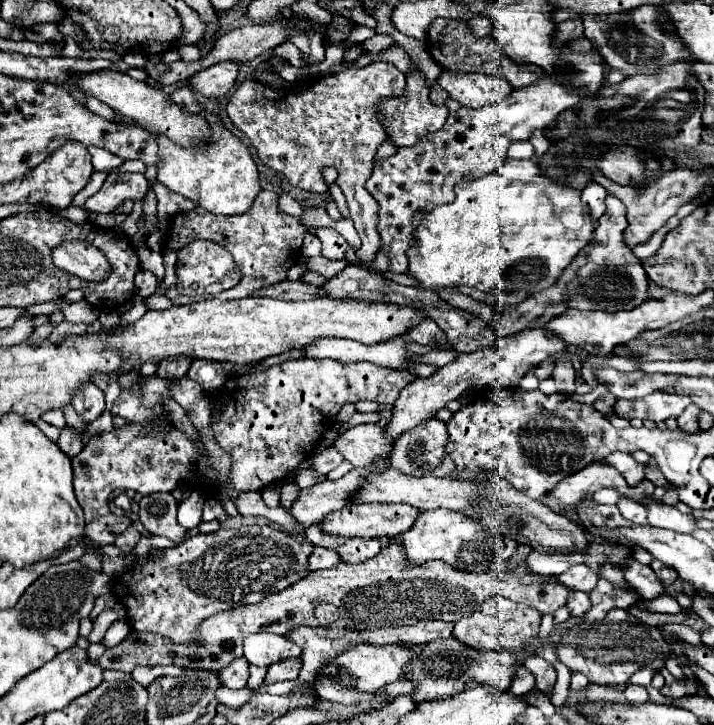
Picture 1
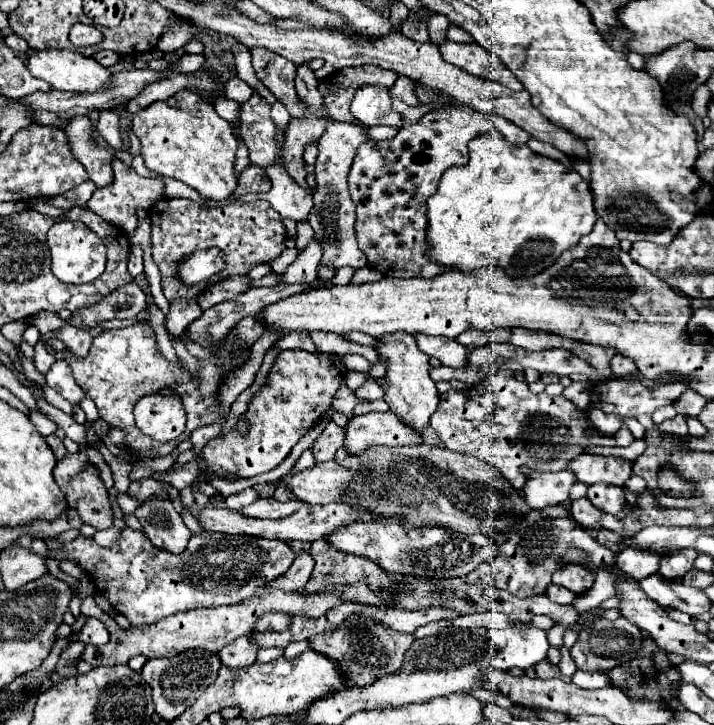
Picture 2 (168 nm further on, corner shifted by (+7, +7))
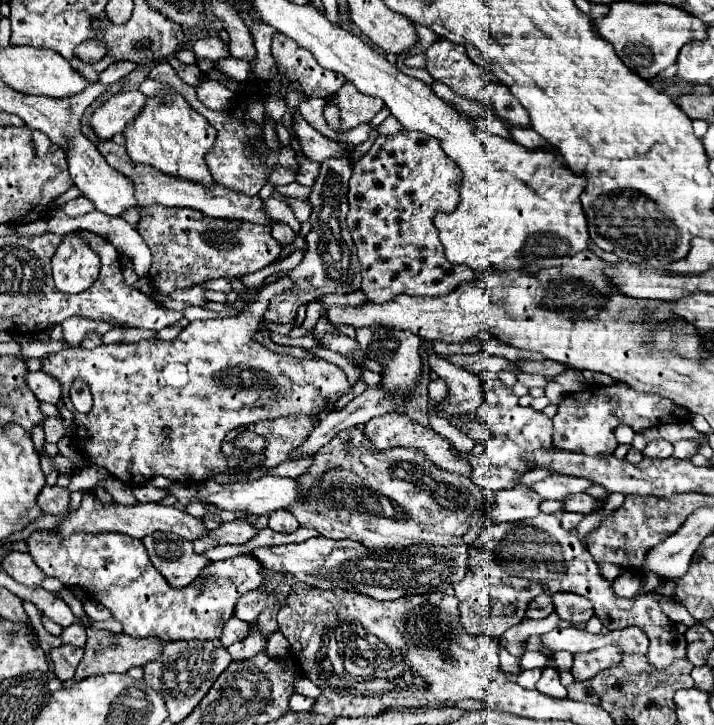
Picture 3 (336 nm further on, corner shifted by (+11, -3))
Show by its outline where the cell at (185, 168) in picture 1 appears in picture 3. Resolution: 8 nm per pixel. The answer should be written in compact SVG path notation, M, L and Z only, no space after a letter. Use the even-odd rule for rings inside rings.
M146 78L140 84L140 92L144 92L148 102L140 116L136 116L136 120L132 120L128 128L124 128L126 150L132 162L154 166L168 176L190 180L202 184L204 188L212 188L214 178L208 170L206 154L216 142L216 130L208 124L204 116L200 116L192 106L188 106L188 102L176 90L172 90L172 86Z

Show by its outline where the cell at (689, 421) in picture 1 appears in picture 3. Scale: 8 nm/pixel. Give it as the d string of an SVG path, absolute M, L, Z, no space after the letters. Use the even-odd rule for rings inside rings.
M652 440L652 442L648 442L648 446L644 448L644 456L658 456L658 458L668 458L668 456L672 456L672 452L674 452L674 446L670 444L670 442L666 442L666 440Z

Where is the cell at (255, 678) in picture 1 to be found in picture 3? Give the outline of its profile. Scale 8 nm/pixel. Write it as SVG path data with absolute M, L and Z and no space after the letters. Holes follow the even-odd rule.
M281 632L273 633L268 639L266 654L274 659L275 657L286 657L290 653L290 644Z

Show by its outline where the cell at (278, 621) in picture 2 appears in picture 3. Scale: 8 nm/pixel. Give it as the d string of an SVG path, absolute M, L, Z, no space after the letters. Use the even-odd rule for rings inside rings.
M234 616L234 618L230 618L230 620L226 622L220 640L222 640L222 644L228 648L230 644L244 640L244 638L250 634L250 630L252 630L252 624L250 624L250 622L244 622L244 620L240 620L240 618Z

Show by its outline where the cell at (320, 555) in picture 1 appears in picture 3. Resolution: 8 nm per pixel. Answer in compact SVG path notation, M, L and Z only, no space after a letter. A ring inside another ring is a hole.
M260 588L260 590L248 592L248 596L242 596L242 598L238 600L234 616L240 618L240 620L254 622L262 610L266 610L266 608L270 608L270 606L276 606L276 604L278 604L278 594Z

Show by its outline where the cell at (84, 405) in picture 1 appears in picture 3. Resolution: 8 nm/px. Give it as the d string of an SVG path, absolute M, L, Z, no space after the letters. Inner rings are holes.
M44 370L28 374L28 388L32 388L40 402L58 404L62 400L62 384Z

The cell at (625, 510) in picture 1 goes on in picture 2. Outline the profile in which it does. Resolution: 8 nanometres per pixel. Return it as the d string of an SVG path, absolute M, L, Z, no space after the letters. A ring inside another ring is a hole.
M604 482L590 486L586 498L588 498L594 506L600 506L600 510L604 510L604 512L608 512L608 514L620 514L620 512L622 512L622 506L624 506L624 502L626 502L626 498L624 498L624 488L608 486L608 484L604 484Z

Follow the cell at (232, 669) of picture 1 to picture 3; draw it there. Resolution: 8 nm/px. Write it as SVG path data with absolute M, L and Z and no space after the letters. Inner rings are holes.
M252 632L252 636L244 638L242 642L236 642L232 646L228 646L226 650L230 652L232 660L250 660L254 658L258 652L262 652L266 648L266 638L260 632Z

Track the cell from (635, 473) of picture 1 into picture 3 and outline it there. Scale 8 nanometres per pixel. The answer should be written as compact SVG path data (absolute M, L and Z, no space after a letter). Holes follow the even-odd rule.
M552 474L546 480L532 484L532 488L536 488L536 492L540 492L540 496L544 496L544 500L566 500L568 496L586 492L592 486L594 484L586 478L566 476L566 474Z

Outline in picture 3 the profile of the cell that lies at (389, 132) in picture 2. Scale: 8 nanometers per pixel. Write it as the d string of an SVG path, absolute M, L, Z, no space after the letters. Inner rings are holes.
M388 116L380 126L378 126L378 136L394 136L402 130L400 122L394 116Z

